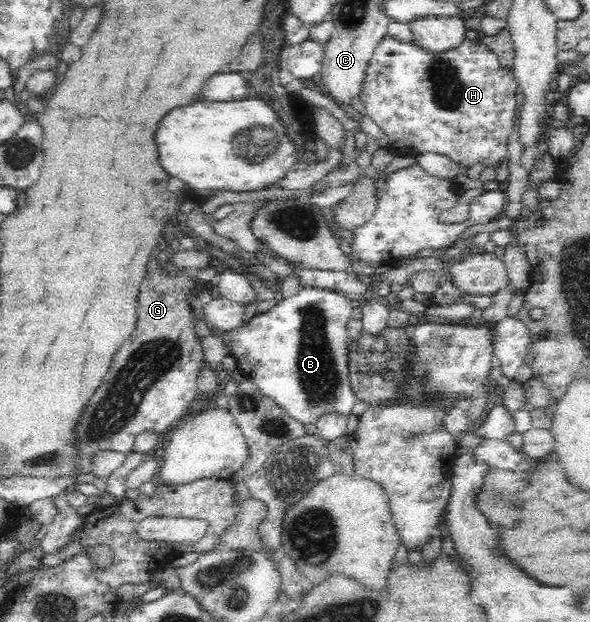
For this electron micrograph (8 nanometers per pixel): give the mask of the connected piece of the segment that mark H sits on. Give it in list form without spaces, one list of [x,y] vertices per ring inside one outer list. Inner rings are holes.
[[[387,33],[374,48],[362,78],[359,98],[363,101],[363,113],[389,136],[389,148],[394,156],[416,157],[425,152],[435,152],[449,156],[453,162],[463,167],[473,164],[494,166],[508,158],[508,140],[514,128],[517,108],[518,82],[513,71],[501,65],[497,53],[480,39],[463,39],[455,48],[441,52],[431,52],[417,43],[399,42]]]

